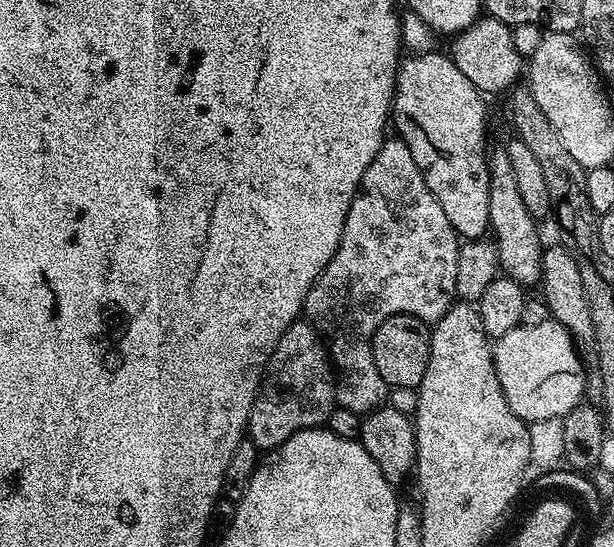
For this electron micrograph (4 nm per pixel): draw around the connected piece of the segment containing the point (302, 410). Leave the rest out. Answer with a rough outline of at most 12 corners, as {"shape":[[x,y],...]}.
{"shape":[[296,319],[247,420],[260,451],[326,426],[335,375],[314,325]]}

